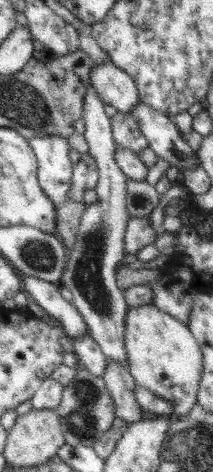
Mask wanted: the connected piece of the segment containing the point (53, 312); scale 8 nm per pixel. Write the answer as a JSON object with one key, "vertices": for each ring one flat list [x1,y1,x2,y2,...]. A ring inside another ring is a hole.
{"vertices":[[17,270,23,284,23,290,31,301,44,309,46,316,51,316,59,327,64,329,68,337,73,338,89,334,88,326,80,312,62,297,60,288,52,283,26,275,24,271]]}

